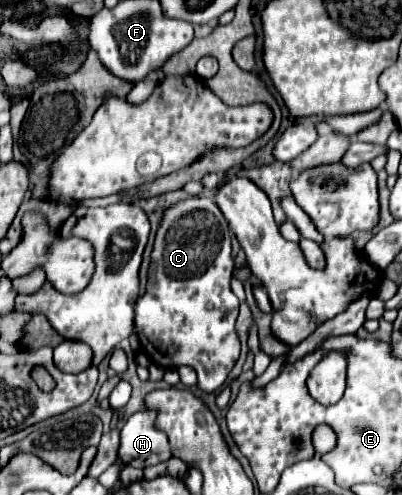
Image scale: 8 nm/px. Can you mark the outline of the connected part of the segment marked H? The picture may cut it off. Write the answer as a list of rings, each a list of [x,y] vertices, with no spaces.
[[[139,411],[127,419],[119,447],[119,459],[125,465],[143,469],[173,457],[167,435],[155,427],[155,417],[155,411]]]

